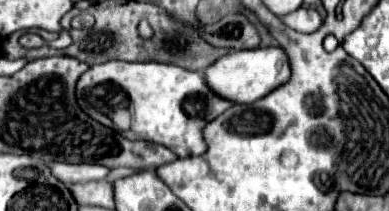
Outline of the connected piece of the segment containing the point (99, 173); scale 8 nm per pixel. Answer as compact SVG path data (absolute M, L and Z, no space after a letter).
M51 164L55 178L61 182L77 184L77 182L91 182L91 180L105 180L109 176L109 168L99 164Z

